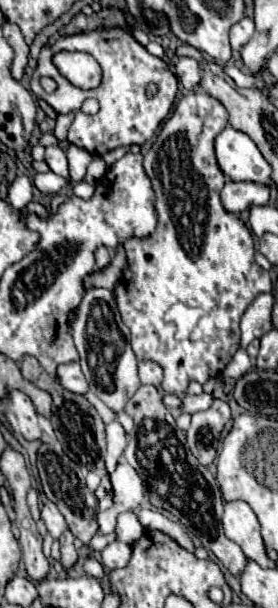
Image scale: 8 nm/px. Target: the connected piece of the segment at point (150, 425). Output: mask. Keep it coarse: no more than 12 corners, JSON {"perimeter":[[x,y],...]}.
{"perimeter":[[155,386],[123,410],[125,460],[149,502],[179,518],[233,574],[243,550],[221,526],[213,474]]}

